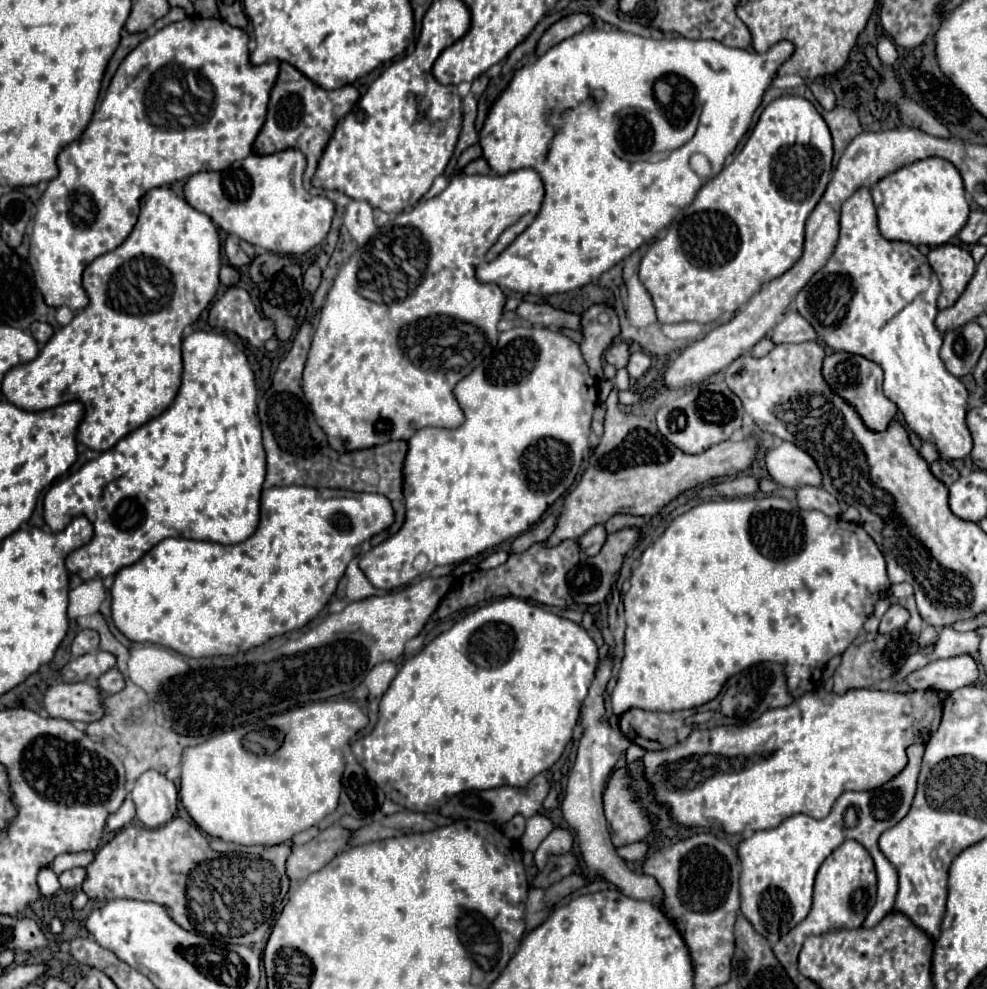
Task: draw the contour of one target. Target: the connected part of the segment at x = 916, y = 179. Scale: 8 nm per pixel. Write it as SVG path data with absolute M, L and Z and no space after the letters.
M924 158L884 176L872 186L872 196L878 210L880 234L886 240L900 240L914 246L940 246L950 242L970 214L962 178L944 158Z

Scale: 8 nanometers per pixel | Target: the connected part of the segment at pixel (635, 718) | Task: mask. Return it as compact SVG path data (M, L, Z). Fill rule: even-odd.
M632 708L620 716L622 734L650 750L650 742L656 742L658 748L668 748L676 742L682 742L690 734L690 726L684 724L686 712L646 712L640 708Z

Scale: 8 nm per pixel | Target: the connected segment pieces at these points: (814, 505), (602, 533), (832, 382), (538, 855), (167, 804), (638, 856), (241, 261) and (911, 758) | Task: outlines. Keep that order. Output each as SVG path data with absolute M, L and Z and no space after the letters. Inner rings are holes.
M804 486L798 490L798 506L802 510L820 510L828 516L840 516L838 500L820 486Z
M602 524L598 526L592 526L582 538L578 538L578 546L580 546L580 552L584 556L594 556L600 552L600 546L604 544L604 538L606 538L606 530Z
M834 352L824 358L822 376L824 382L832 388L832 392L842 396L856 410L856 414L860 416L868 430L884 432L890 426L892 418L896 416L896 404L890 402L882 392L882 368L876 362L870 362L864 356L856 354Z
M556 828L552 830L544 840L542 844L538 846L538 850L534 852L534 862L536 866L542 870L548 862L550 856L556 856L556 854L566 854L570 848L572 848L572 840L574 836L568 832L568 830L562 830L562 828Z
M148 770L136 780L132 800L136 804L136 818L148 828L158 828L176 814L178 792L164 774Z
M636 842L636 844L628 844L628 846L620 846L618 854L626 860L626 862L636 862L642 860L646 856L648 846L644 842Z
M228 236L228 238L226 238L224 254L226 254L230 266L234 266L234 268L240 268L240 266L244 266L244 264L250 262L250 258L248 258L248 256L244 254L244 250L238 246L238 238L236 238L236 236Z
M922 742L906 748L908 764L906 768L884 782L882 786L866 792L844 792L832 806L824 820L816 820L806 814L794 814L786 818L780 826L772 830L754 832L750 838L742 840L738 846L738 858L742 864L740 874L740 896L742 914L752 922L756 932L764 934L770 944L776 944L782 934L802 922L812 906L812 886L820 864L838 848L846 838L860 842L872 856L878 876L878 898L874 908L864 920L864 928L876 926L892 908L898 892L898 874L894 866L878 850L878 838L884 830L896 826L910 810L912 798L916 794L916 780L920 772L920 762L924 754Z

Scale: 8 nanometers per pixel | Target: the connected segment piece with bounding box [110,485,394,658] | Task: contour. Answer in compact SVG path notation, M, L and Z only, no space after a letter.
M297 485L262 490L258 530L248 540L244 540L240 544L232 544L232 546L222 546L222 544L216 544L216 542L200 542L200 540L186 540L186 538L166 538L166 540L158 542L152 550L148 550L138 562L120 568L116 572L114 584L110 588L112 620L114 620L116 628L128 640L152 642L152 644L176 650L178 654L188 656L188 658L226 656L226 654L246 652L246 650L250 650L254 646L264 644L272 636L280 636L280 634L286 634L290 630L298 630L298 628L306 626L326 606L326 602L334 594L334 590L338 586L338 580L342 578L348 562L354 558L354 548L360 546L362 542L366 542L368 538L372 538L374 534L384 532L392 522L394 522L394 510L390 506L390 500L386 496L382 496L382 494L362 494L362 496L356 498L356 496L349 496L349 490L325 489L322 491L310 486Z

